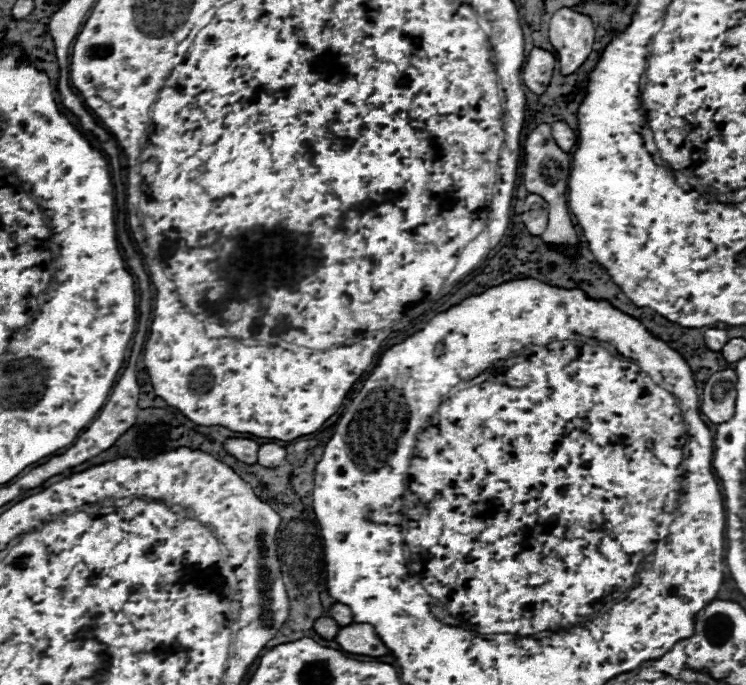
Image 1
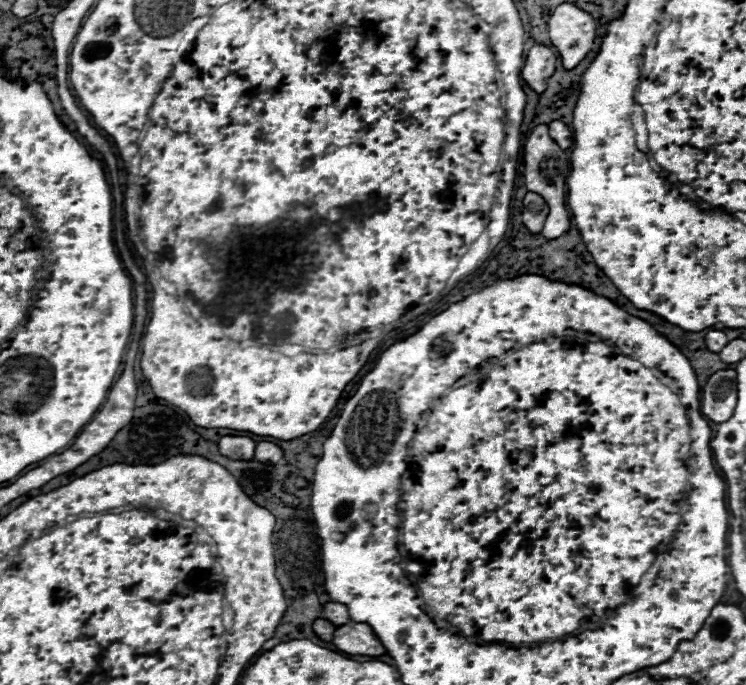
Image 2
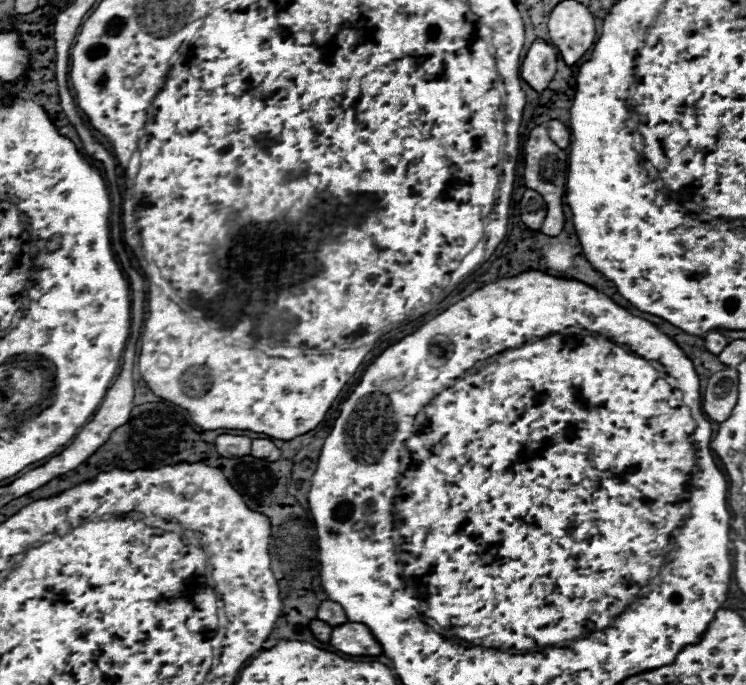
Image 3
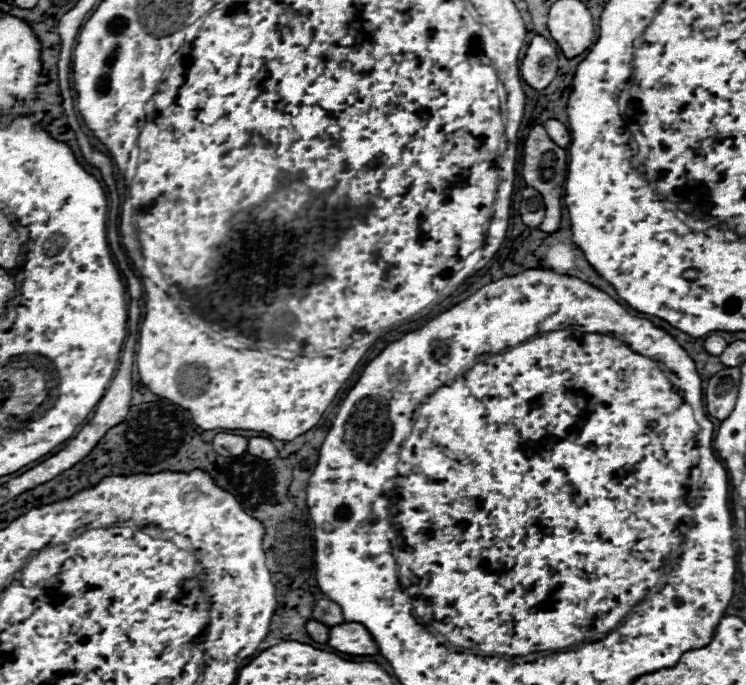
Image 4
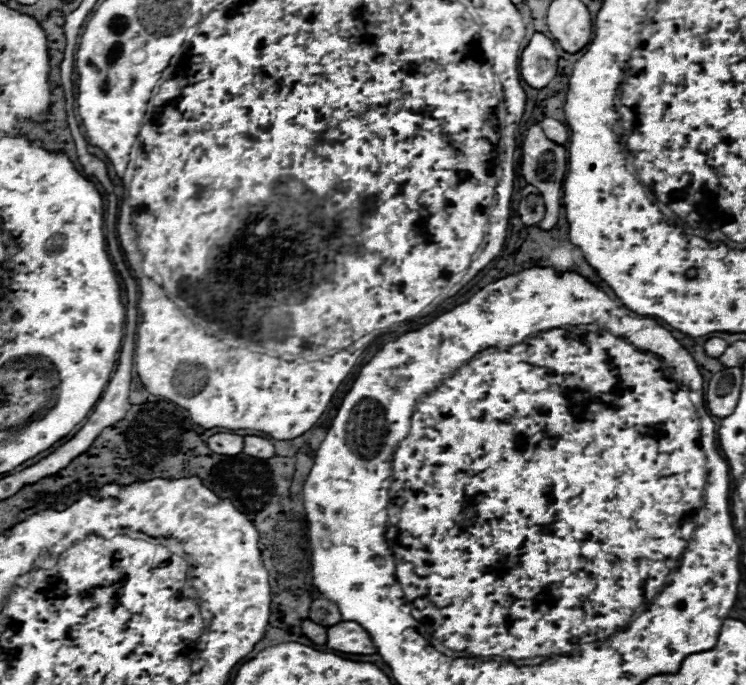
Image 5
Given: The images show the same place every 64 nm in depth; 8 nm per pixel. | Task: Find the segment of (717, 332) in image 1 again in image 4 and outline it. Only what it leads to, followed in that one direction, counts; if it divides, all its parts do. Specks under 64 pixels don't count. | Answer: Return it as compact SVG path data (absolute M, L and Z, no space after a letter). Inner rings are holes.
M711 335L704 340L704 348L706 348L706 352L708 352L710 356L720 356L726 346L728 346L726 340L720 338L720 336Z

